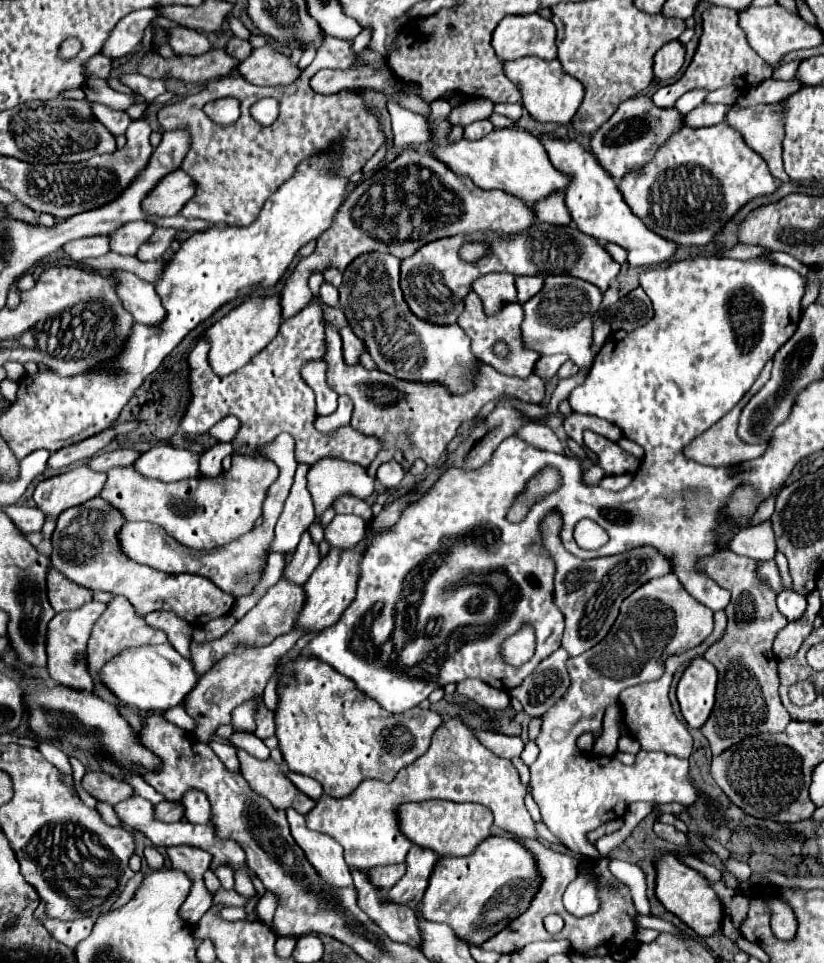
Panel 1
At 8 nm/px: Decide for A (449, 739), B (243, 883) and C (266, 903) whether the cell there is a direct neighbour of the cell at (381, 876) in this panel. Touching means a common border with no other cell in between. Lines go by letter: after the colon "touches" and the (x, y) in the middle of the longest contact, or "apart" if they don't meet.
A: touches (385, 865)
B: apart
C: apart

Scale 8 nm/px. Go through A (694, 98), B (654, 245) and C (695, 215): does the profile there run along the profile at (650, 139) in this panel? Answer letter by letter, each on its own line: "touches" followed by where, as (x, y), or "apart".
A: touches (677, 111)
B: touches (601, 167)
C: touches (652, 156)

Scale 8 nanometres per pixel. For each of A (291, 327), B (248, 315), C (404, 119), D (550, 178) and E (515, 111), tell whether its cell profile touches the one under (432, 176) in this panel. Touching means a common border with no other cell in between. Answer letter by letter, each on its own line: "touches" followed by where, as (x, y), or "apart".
A: touches (297, 313)
B: touches (280, 306)
C: touches (413, 146)
D: touches (471, 180)
E: apart

